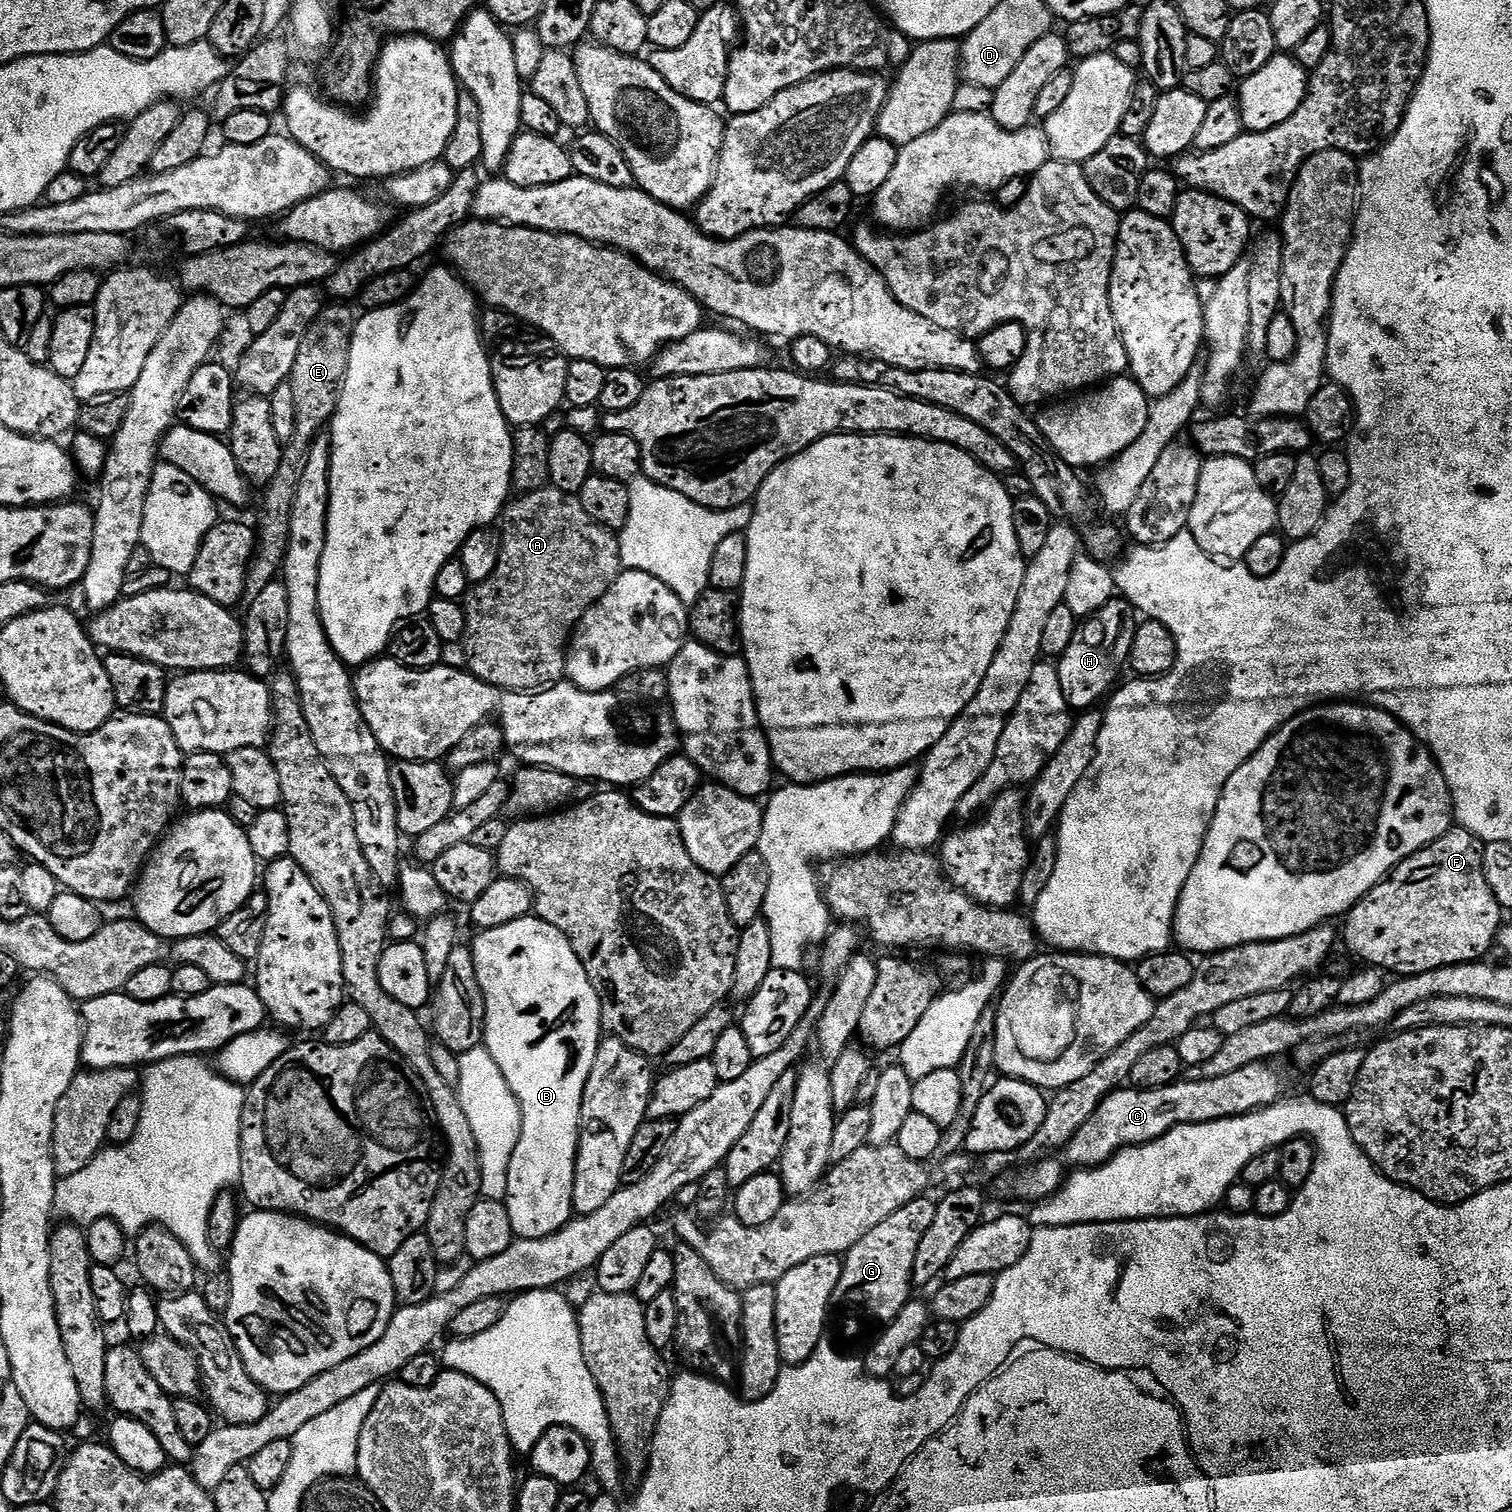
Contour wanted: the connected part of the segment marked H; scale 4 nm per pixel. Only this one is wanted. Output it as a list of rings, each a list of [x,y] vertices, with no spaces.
[[[1117,598],[1106,602],[1102,610],[1079,621],[1074,639],[1066,654],[1058,657],[1056,669],[1058,682],[1062,682],[1062,694],[1066,694],[1068,707],[1073,710],[1092,710],[1117,687],[1116,679],[1128,664],[1130,646],[1134,646],[1134,634],[1138,613],[1129,600]]]

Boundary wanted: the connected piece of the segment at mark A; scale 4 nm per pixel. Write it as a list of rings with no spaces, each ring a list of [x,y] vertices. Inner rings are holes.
[[[551,486],[517,495],[499,517],[498,531],[498,566],[463,601],[466,630],[462,643],[468,659],[467,671],[506,692],[531,694],[547,690],[565,679],[566,649],[576,624],[621,574],[620,541],[613,529],[602,527],[582,510],[579,495]]]

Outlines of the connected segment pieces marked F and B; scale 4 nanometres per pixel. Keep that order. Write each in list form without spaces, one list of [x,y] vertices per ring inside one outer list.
[[[1456,826],[1452,831],[1446,833],[1442,838],[1438,838],[1433,844],[1427,844],[1422,850],[1418,850],[1412,856],[1408,856],[1397,867],[1392,869],[1380,883],[1373,886],[1362,899],[1352,908],[1349,908],[1343,917],[1344,932],[1342,928],[1342,940],[1348,943],[1348,948],[1356,956],[1361,956],[1365,965],[1382,968],[1385,973],[1401,976],[1417,976],[1430,970],[1438,970],[1442,966],[1454,966],[1455,964],[1474,964],[1485,959],[1484,956],[1489,951],[1493,951],[1496,943],[1496,933],[1502,927],[1502,909],[1500,903],[1494,898],[1490,890],[1490,882],[1486,882],[1486,870],[1484,869],[1484,846],[1483,840],[1479,840],[1474,834],[1470,834],[1464,828]]]
[[[535,914],[498,926],[498,930],[480,932],[477,937],[470,947],[486,1006],[483,1047],[498,1062],[498,1070],[502,1070],[510,1090],[518,1098],[522,1114],[522,1130],[506,1178],[510,1226],[519,1239],[546,1238],[574,1216],[572,1195],[582,1098],[602,1039],[600,996],[566,934]]]

